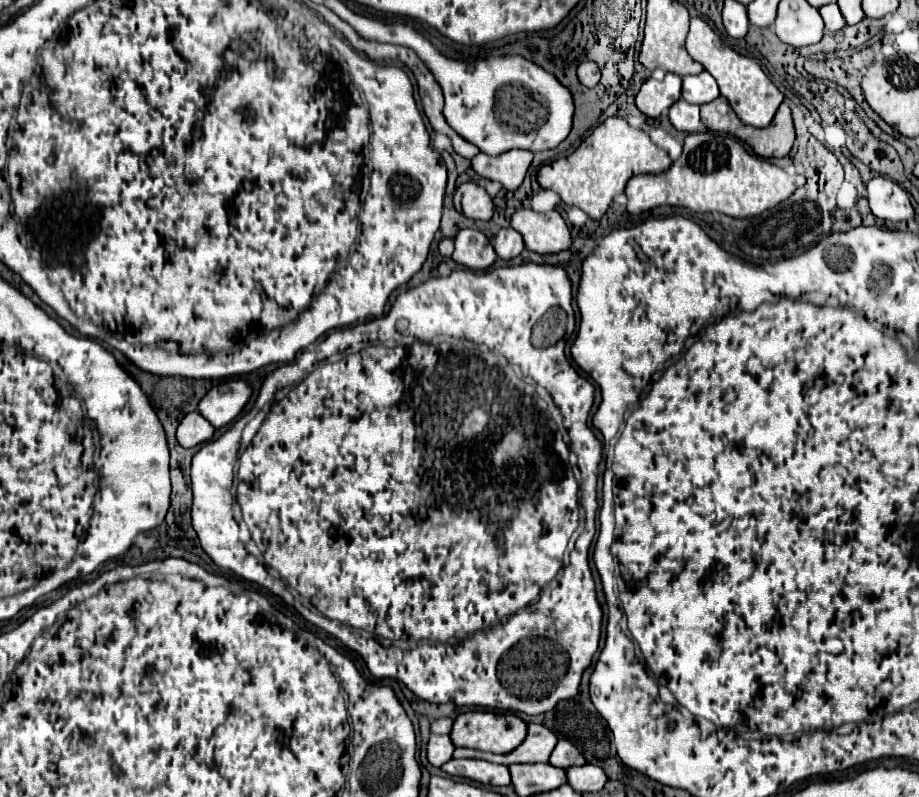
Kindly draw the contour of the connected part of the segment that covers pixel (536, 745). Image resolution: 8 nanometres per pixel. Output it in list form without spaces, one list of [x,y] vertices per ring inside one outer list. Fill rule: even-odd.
[[[530,724],[526,740],[516,750],[502,754],[502,756],[480,752],[478,758],[488,760],[488,762],[496,762],[496,764],[504,764],[504,766],[510,766],[516,762],[548,762],[556,742],[558,742],[558,738],[552,730],[548,730],[542,724]]]

